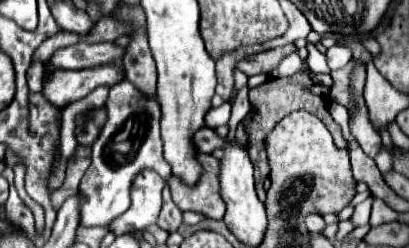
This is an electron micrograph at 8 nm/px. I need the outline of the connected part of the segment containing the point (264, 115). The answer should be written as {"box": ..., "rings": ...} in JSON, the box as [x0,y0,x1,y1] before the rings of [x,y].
{"box":[242,72,348,202],"rings":[[[298,72],[298,74],[286,76],[286,78],[270,78],[270,80],[266,80],[264,84],[260,84],[260,86],[256,86],[256,88],[250,88],[250,96],[248,96],[248,98],[250,98],[250,106],[252,106],[254,114],[252,114],[252,116],[246,116],[246,118],[242,120],[242,126],[246,128],[246,134],[248,134],[248,148],[250,148],[250,158],[252,158],[252,162],[254,162],[254,178],[257,195],[260,194],[260,192],[264,194],[264,200],[260,200],[261,202],[265,202],[266,200],[266,190],[262,188],[262,184],[264,184],[264,180],[266,180],[268,174],[270,174],[270,164],[268,164],[268,154],[266,154],[266,136],[268,136],[268,132],[270,132],[286,114],[290,114],[290,112],[294,112],[294,110],[312,112],[312,114],[318,116],[318,118],[324,122],[324,126],[330,130],[330,134],[334,136],[336,146],[342,149],[348,148],[347,142],[342,138],[340,126],[338,126],[338,124],[334,122],[334,118],[330,116],[330,110],[328,110],[330,100],[328,100],[326,96],[312,94],[312,92],[310,92],[312,86],[314,86],[314,82],[312,82],[312,78],[308,76],[308,72]]]}

